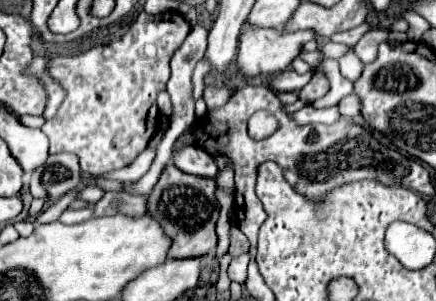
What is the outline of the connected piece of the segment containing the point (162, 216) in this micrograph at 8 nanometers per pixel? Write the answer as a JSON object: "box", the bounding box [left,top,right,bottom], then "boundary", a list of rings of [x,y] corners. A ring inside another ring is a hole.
{"box":[147,162,221,258],"boundary":[[[169,162],[163,168],[159,182],[155,184],[155,188],[147,198],[147,214],[155,218],[165,230],[165,234],[171,238],[167,258],[207,256],[217,246],[215,222],[219,218],[219,210],[221,206],[215,198],[215,180],[185,174],[173,162]]]}

